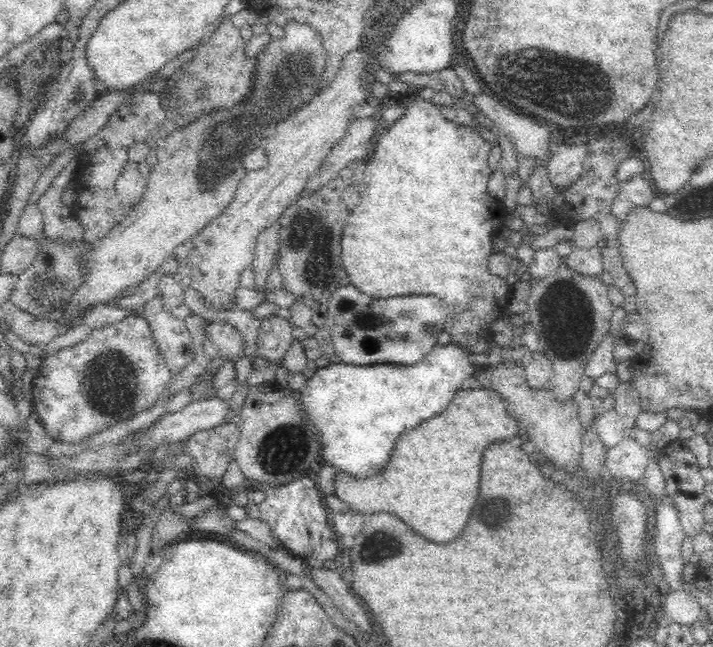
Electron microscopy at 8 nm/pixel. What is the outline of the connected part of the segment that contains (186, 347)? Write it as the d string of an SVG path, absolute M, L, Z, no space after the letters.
M158 296L142 307L144 320L148 323L160 360L171 378L180 376L186 366L196 360L196 346L184 320L166 312Z

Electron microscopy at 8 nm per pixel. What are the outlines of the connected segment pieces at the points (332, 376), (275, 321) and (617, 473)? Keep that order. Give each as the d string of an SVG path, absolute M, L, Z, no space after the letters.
M454 343L436 344L424 358L410 366L378 363L360 367L331 363L318 368L299 388L297 397L318 435L322 463L354 479L382 474L400 436L424 418L432 418L444 410L462 381L474 375L477 367L469 362L466 354Z
M270 314L262 318L258 332L256 350L251 354L252 360L266 358L280 361L290 342L293 342L292 328L289 321L282 316Z
M629 436L624 437L616 446L606 449L604 465L615 479L629 477L641 481L650 464L650 454L646 446Z

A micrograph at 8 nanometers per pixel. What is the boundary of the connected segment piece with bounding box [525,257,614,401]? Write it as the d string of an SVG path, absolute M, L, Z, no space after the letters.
M566 257L558 268L537 279L526 299L526 314L538 332L539 345L551 360L547 384L559 401L572 397L580 385L584 365L602 338L610 330L613 306L607 297L607 285L596 274L575 270Z

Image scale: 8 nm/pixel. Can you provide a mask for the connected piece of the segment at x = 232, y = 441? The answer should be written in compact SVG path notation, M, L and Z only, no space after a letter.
M236 422L208 432L196 432L189 437L188 452L196 458L197 465L190 477L216 479L220 482L230 460L234 460L239 428Z

